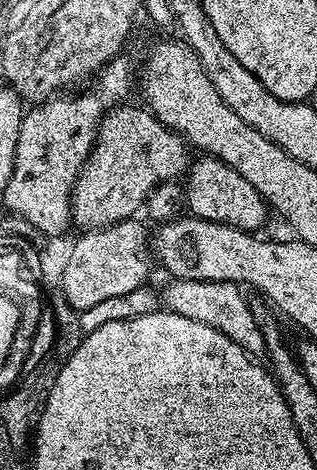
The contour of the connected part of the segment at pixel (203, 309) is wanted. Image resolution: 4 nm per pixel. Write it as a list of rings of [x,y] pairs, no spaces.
[[[172,279],[169,287],[162,291],[162,303],[167,310],[178,313],[182,317],[190,317],[190,321],[202,321],[210,325],[210,329],[218,329],[218,333],[226,333],[235,343],[249,355],[256,357],[264,350],[263,339],[254,323],[249,300],[240,296],[241,288],[235,283],[209,286],[207,283],[190,281],[189,279]]]

